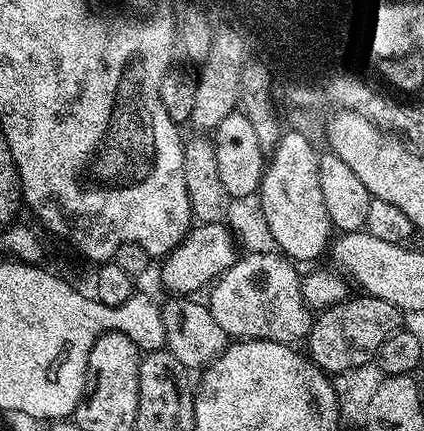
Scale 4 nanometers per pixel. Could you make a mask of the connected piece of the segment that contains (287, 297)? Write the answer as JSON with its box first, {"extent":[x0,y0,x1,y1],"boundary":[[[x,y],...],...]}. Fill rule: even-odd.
{"extent":[206,252,314,344],"boundary":[[[273,252],[270,254],[245,253],[243,256],[237,257],[233,266],[225,271],[225,273],[216,279],[216,281],[212,282],[210,289],[207,291],[207,294],[209,294],[208,298],[206,297],[206,305],[209,312],[211,312],[214,316],[214,320],[218,320],[218,324],[222,328],[222,332],[226,332],[229,339],[232,340],[247,340],[250,342],[283,342],[285,344],[303,343],[305,339],[307,339],[309,332],[312,331],[314,314],[313,311],[308,309],[307,304],[302,300],[302,288],[300,287],[302,274],[301,271],[298,272],[295,269],[299,270],[291,261],[289,261],[289,259],[285,258],[284,255],[279,252]]]}

